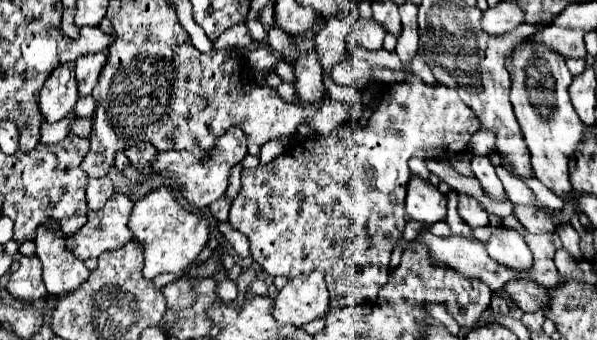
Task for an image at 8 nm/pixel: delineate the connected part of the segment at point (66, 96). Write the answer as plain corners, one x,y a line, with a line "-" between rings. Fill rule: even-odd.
74,62
56,68
40,90
38,106
46,122
58,122
74,110
78,100
78,84
74,78

